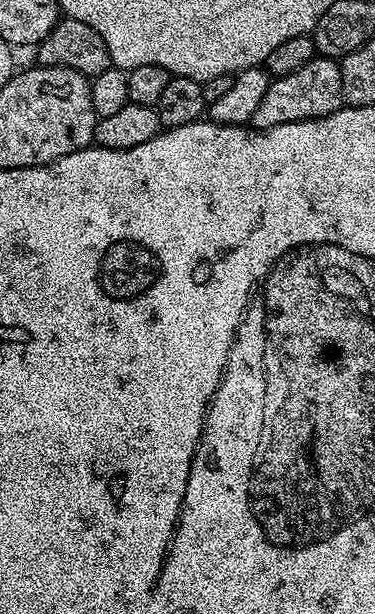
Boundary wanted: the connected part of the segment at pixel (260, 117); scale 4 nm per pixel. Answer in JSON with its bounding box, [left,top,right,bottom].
[249,55,344,129]

